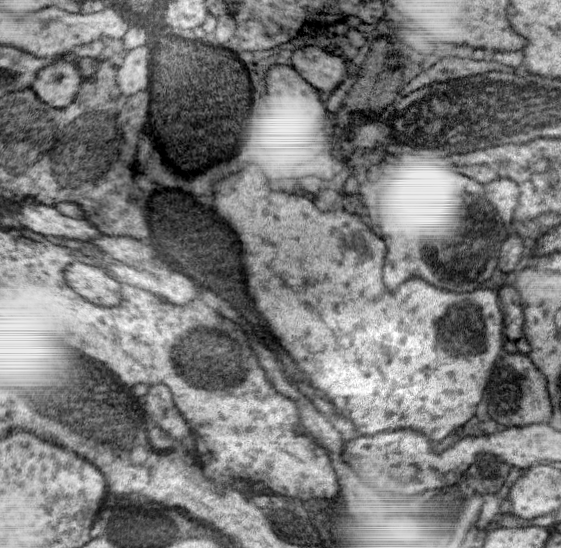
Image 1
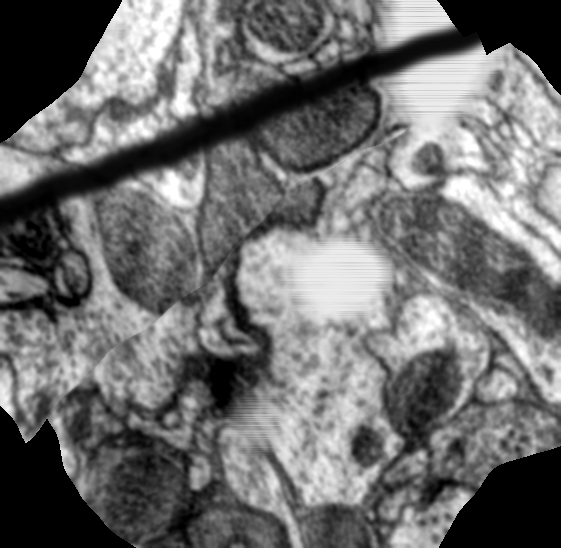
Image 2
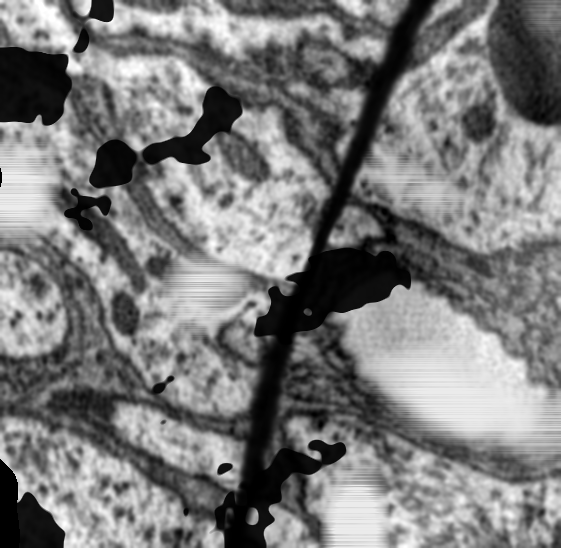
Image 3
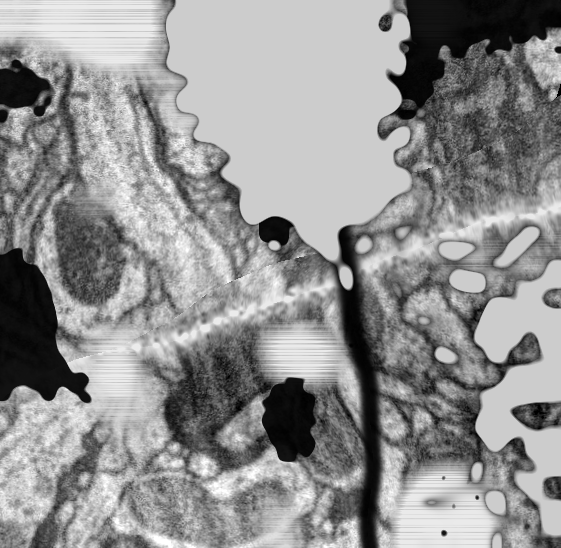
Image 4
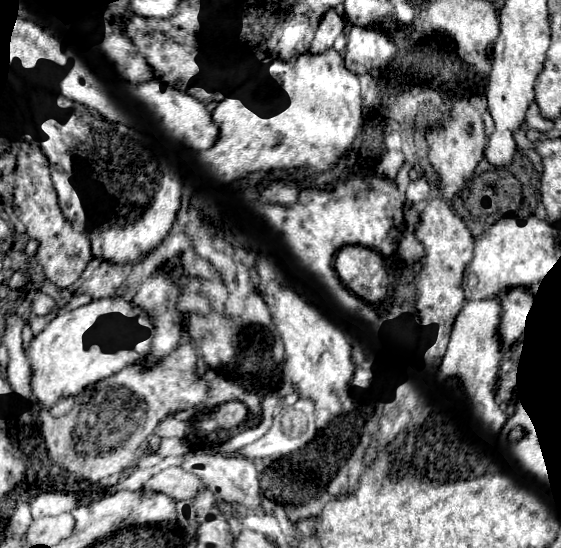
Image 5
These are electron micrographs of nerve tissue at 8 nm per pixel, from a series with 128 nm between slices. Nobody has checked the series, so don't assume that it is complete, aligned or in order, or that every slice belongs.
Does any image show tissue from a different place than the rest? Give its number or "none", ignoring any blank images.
3

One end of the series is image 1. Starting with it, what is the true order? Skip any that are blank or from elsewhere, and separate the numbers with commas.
1, 2, 4, 5

